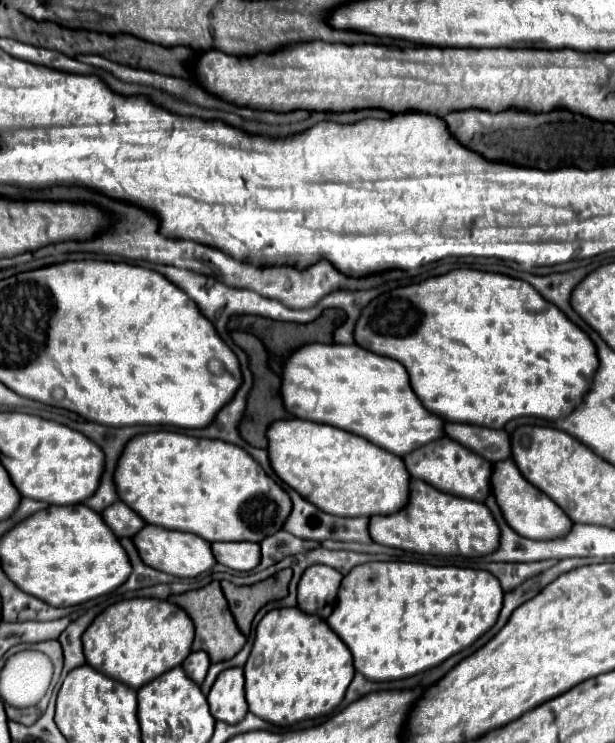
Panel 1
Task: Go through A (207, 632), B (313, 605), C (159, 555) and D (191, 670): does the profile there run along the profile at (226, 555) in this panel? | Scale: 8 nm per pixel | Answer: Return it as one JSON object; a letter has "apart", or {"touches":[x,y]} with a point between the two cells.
{"A":"apart","B":"apart","C":{"touches":[213,553]},"D":"apart"}

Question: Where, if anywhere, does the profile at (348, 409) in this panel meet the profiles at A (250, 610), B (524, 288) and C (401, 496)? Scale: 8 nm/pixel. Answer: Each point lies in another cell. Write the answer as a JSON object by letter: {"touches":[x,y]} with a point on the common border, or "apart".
{"A":"apart","B":{"touches":[408,377]},"C":{"touches":[350,432]}}

